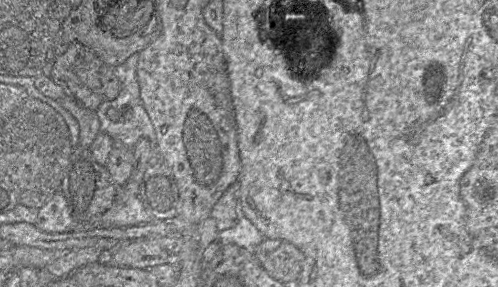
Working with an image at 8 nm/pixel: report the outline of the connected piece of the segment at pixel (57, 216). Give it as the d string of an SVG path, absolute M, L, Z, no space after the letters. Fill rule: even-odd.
M58 191L40 209L38 209L35 227L47 233L67 233L75 230L64 195Z

